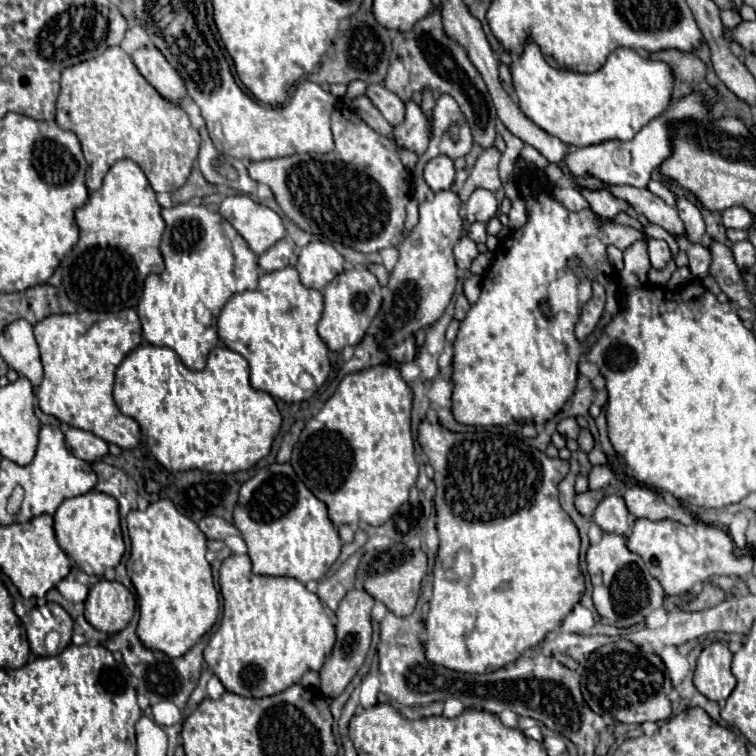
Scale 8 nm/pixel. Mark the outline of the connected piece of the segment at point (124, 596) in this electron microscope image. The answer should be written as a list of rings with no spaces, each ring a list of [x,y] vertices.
[[[98,580],[86,598],[86,620],[100,632],[120,632],[134,616],[136,600],[120,582]]]

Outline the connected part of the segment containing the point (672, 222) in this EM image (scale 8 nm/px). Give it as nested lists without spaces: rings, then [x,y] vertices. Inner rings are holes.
[[[586,176],[586,180],[576,180],[574,182],[582,188],[608,188],[614,196],[618,198],[624,198],[628,200],[630,206],[634,206],[640,214],[644,214],[652,224],[658,224],[662,226],[666,232],[670,232],[672,236],[686,236],[686,230],[684,230],[684,224],[682,220],[678,218],[678,212],[676,208],[668,206],[664,200],[660,200],[658,196],[654,196],[650,190],[642,188],[630,188],[630,186],[608,186],[608,184],[602,184],[598,180],[594,180],[592,176]]]

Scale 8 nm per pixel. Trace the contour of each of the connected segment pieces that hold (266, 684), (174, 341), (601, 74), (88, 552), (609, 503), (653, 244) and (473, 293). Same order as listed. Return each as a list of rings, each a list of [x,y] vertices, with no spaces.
[[[230,556],[222,562],[218,572],[220,594],[224,598],[222,606],[222,622],[208,646],[204,648],[204,660],[208,668],[220,678],[228,692],[252,698],[274,696],[284,692],[288,686],[296,684],[308,670],[320,670],[324,658],[330,654],[334,646],[336,634],[332,620],[324,614],[324,606],[320,598],[306,590],[302,582],[296,578],[274,578],[274,576],[256,576],[252,574],[250,558]]]
[[[180,202],[172,208],[162,210],[162,218],[166,222],[166,230],[160,240],[160,252],[166,268],[162,274],[150,274],[144,282],[144,294],[138,302],[142,336],[154,346],[172,348],[186,364],[186,368],[202,370],[206,366],[210,350],[218,344],[216,318],[222,306],[226,304],[226,300],[230,300],[230,296],[254,290],[258,286],[258,256],[250,250],[246,240],[224,216],[204,204]]]
[[[530,42],[510,70],[520,110],[536,126],[572,146],[632,140],[642,126],[658,118],[672,104],[674,76],[670,66],[642,58],[630,48],[616,48],[598,72],[578,74],[552,68],[540,48]]]
[[[92,490],[82,496],[74,496],[64,500],[54,514],[54,532],[60,548],[74,558],[78,568],[86,574],[102,576],[104,568],[116,566],[124,554],[124,540],[120,530],[118,516],[118,500],[114,496]]]
[[[606,496],[594,516],[592,522],[596,522],[602,532],[610,532],[610,534],[620,534],[620,536],[628,536],[630,534],[630,524],[628,524],[628,508],[622,500],[622,496]]]
[[[646,240],[648,244],[648,258],[650,258],[650,264],[656,268],[656,270],[662,270],[666,266],[666,262],[672,258],[672,252],[668,248],[668,244],[664,240]]]
[[[473,275],[469,279],[466,279],[463,285],[463,293],[467,297],[470,304],[474,304],[481,293],[482,277],[479,275]]]

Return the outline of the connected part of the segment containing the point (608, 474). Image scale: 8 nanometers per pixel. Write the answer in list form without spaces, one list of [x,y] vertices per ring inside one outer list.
[[[594,466],[592,472],[590,472],[590,476],[588,476],[588,488],[590,490],[606,488],[612,478],[614,478],[614,472],[612,472],[610,466]]]

